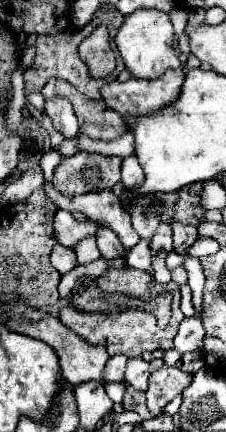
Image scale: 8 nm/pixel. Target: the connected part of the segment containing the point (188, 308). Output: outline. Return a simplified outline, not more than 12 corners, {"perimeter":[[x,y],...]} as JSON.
{"perimeter":[[181,287],[181,311],[185,317],[197,315],[191,301],[191,287]]}

